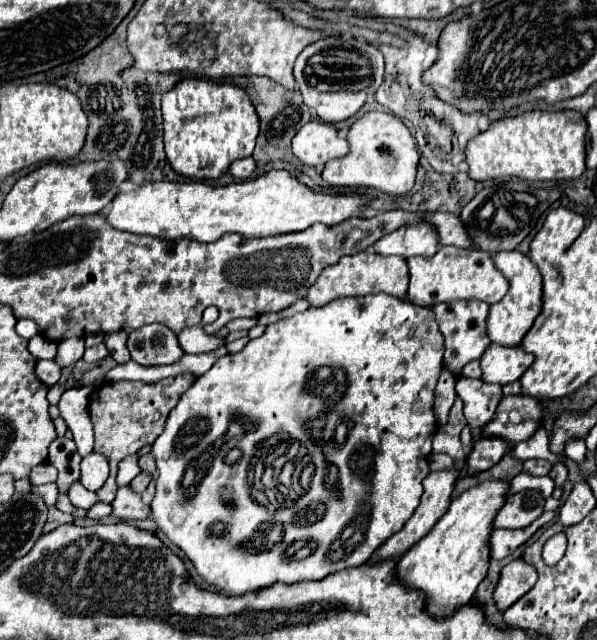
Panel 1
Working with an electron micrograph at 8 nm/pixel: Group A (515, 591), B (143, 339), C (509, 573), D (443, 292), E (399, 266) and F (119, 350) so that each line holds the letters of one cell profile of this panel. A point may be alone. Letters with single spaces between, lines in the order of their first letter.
A C
B
D
E
F

